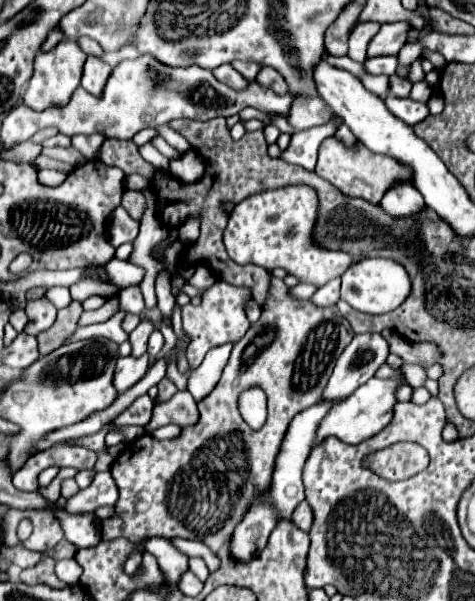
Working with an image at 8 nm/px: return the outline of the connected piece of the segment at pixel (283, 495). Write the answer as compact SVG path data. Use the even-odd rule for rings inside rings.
M329 403L313 405L313 407L297 413L297 417L293 417L293 421L289 423L285 441L281 443L281 449L277 453L269 493L261 493L261 497L257 497L257 501L253 501L253 507L249 507L249 513L245 513L245 517L239 521L237 529L233 531L233 537L229 541L229 553L231 553L233 561L251 561L253 557L257 557L257 553L261 553L261 549L265 549L269 533L277 527L277 521L289 519L293 509L305 499L305 491L303 491L303 483L301 483L301 469L309 457L317 425L327 415L329 407L331 407Z

